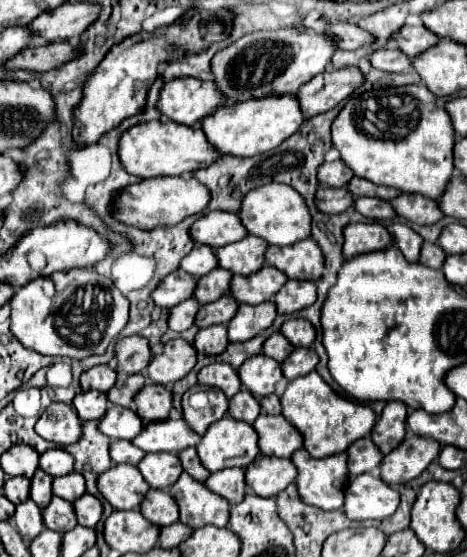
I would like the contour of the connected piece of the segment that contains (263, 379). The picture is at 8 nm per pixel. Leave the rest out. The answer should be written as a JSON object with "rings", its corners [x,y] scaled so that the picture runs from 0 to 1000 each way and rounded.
{"rings":[[[557,636],[540,639],[540,646],[527,646],[518,661],[510,661],[510,675],[518,664],[518,689],[527,689],[527,700],[540,704],[548,715],[565,715],[591,700],[595,682],[604,679],[604,661],[591,646]]]}

